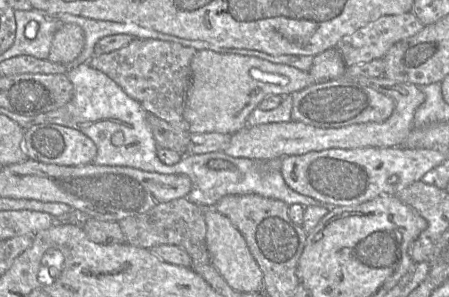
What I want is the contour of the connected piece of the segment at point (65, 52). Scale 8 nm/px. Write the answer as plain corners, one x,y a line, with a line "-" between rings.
67,23
55,32
48,59
69,65
80,55
84,45
84,30
75,23

